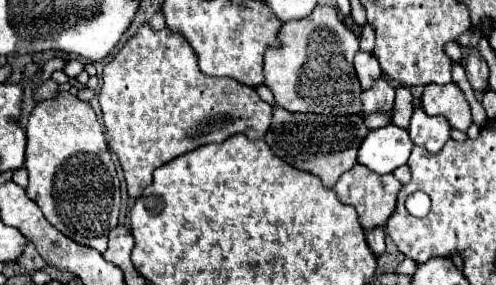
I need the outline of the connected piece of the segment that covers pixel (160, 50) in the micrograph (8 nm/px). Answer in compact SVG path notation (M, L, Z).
M143 23L133 39L129 39L121 51L105 65L103 85L99 91L99 105L103 111L103 125L109 149L117 153L125 173L129 197L139 197L153 181L153 171L163 163L193 151L207 143L221 143L231 135L243 133L249 139L265 137L271 125L271 105L265 103L253 87L247 87L229 77L207 77L199 69L199 59L191 45L187 45L183 33L169 31L167 27L155 31L149 23Z

